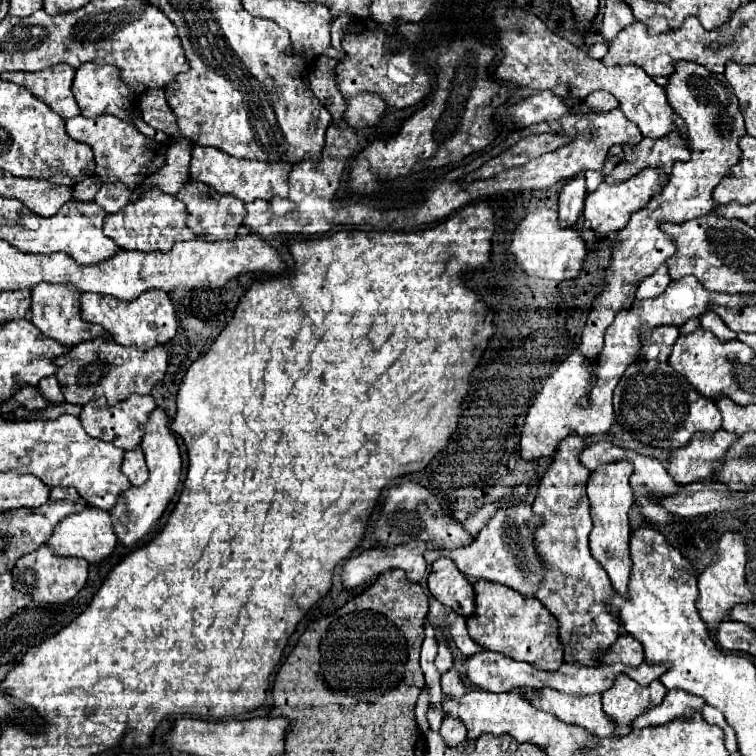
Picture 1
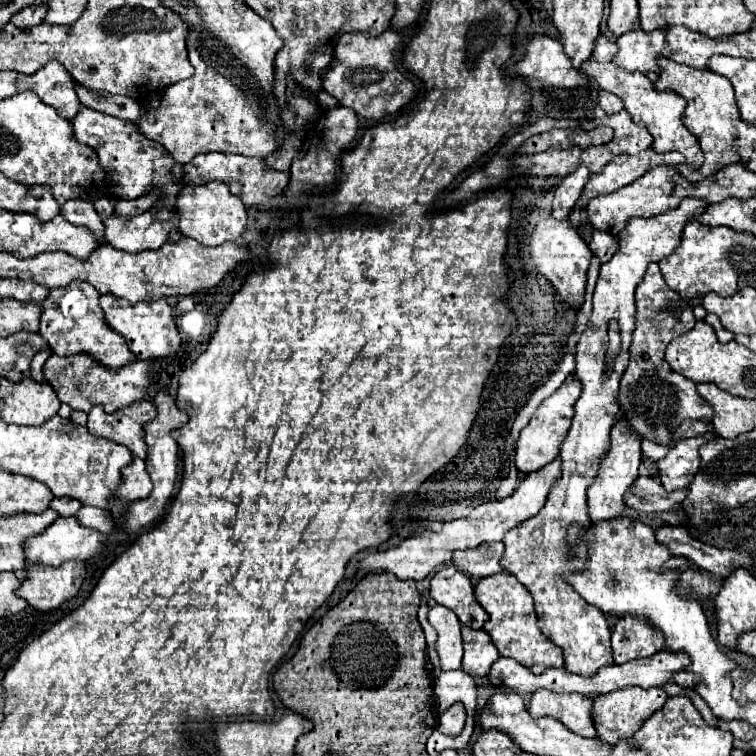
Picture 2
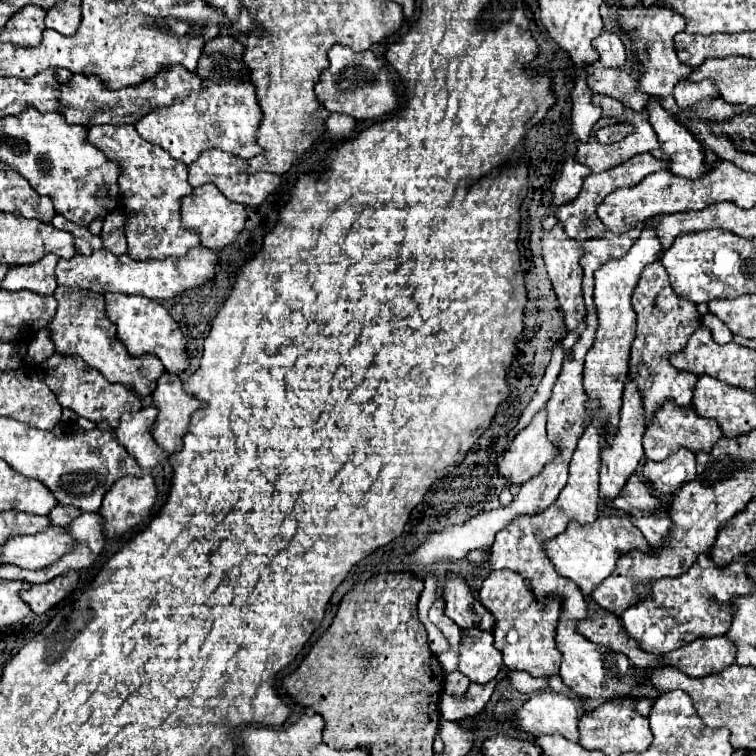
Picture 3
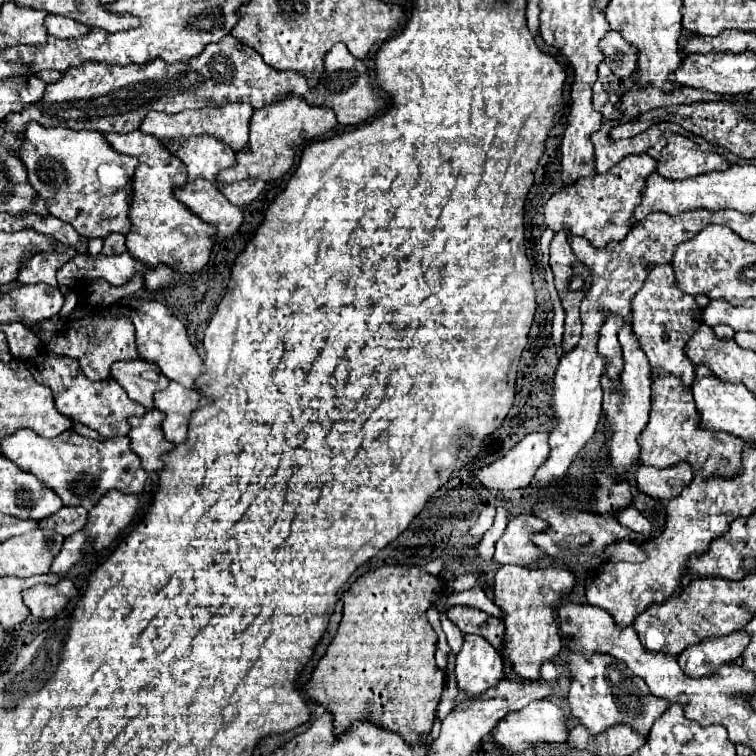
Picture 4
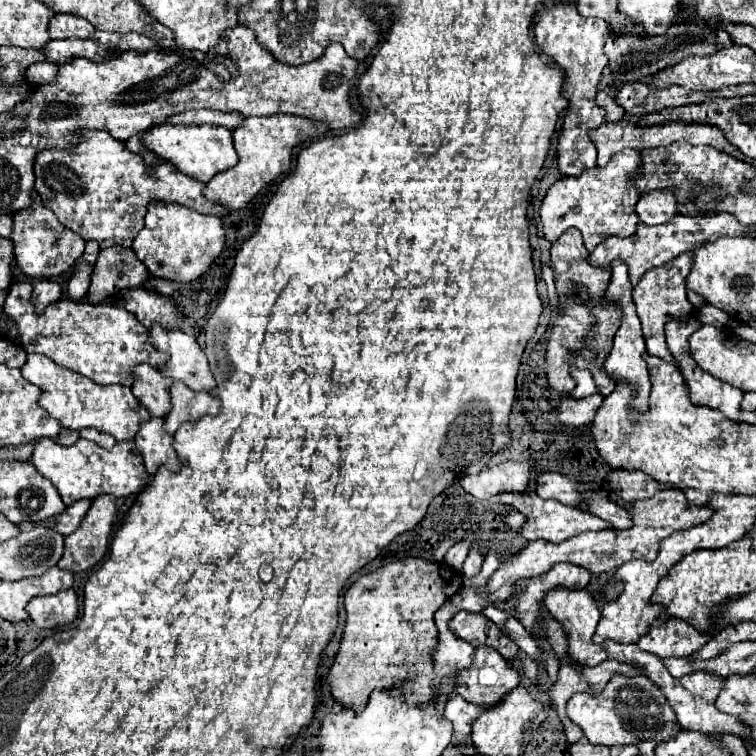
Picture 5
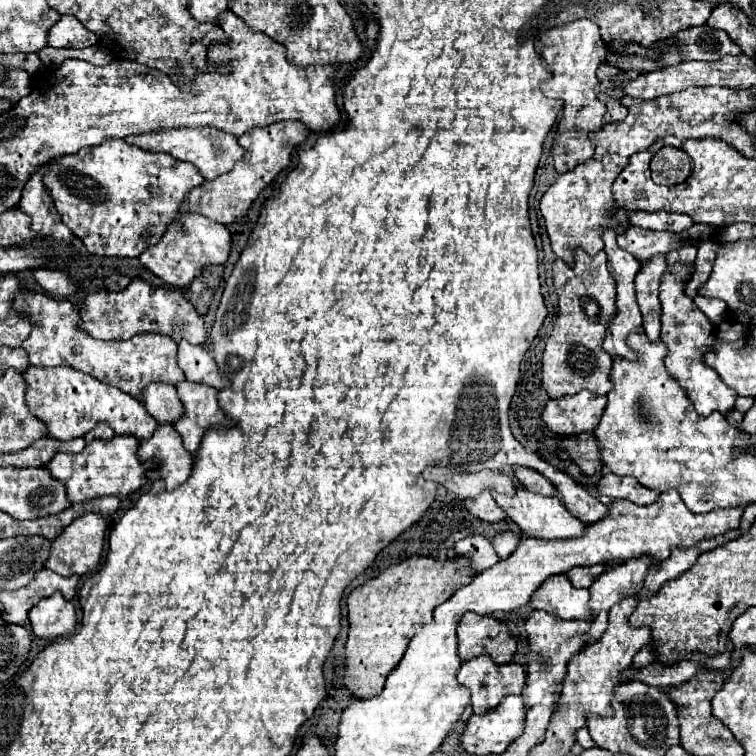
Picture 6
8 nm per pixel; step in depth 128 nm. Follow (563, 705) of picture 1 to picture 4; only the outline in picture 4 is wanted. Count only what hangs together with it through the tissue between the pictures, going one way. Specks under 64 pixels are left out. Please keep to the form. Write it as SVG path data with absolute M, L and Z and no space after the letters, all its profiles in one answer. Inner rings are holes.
M542 698L542 700L530 702L522 710L516 710L516 712L510 712L508 716L504 716L504 720L500 720L496 724L496 728L492 730L492 738L496 744L504 746L510 752L522 752L536 742L566 742L568 732L570 732L568 718L566 718L564 710L560 706L556 706L556 702L552 702L550 698Z

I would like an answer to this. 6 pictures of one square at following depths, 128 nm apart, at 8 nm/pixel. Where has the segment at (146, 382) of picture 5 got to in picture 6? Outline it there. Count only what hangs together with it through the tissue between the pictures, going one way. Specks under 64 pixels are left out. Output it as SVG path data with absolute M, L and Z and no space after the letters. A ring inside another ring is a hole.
M152 382L142 390L142 400L144 408L148 410L148 414L152 414L156 418L156 422L160 424L172 424L172 420L180 418L180 412L184 410L178 396L176 396L176 388L172 384L164 384L164 382Z

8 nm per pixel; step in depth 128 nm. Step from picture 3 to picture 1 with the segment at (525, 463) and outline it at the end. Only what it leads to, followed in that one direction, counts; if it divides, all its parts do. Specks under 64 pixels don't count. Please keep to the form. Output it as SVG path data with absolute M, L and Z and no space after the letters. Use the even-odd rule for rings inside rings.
M686 276L680 280L672 280L656 298L648 300L634 300L628 312L618 312L610 328L604 336L604 348L594 362L588 362L584 354L576 348L564 362L560 362L558 370L544 382L540 394L536 396L534 404L528 410L526 424L522 430L520 454L526 460L536 460L542 456L550 456L556 446L570 434L578 436L596 436L610 432L614 424L612 412L612 392L620 382L624 370L638 360L642 350L640 334L652 332L656 326L676 326L680 328L690 318L698 318L704 312L710 312L708 304L718 304L726 308L742 308L744 298L748 294L724 294L724 292L710 292L706 290L694 276ZM588 386L590 392L588 392ZM580 398L588 398L588 406L580 406Z

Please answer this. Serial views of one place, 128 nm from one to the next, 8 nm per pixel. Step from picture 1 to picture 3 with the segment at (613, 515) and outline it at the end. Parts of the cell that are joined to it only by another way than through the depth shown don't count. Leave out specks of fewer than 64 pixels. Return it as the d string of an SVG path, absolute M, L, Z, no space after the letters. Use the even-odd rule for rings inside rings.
M632 380L626 382L624 396L622 396L622 410L620 410L620 424L616 434L610 438L608 446L604 448L604 460L602 460L602 470L600 470L600 498L602 502L614 500L628 478L636 472L640 458L644 456L642 450L642 436L644 436L644 416L640 416L640 396L636 396L636 388L632 388Z

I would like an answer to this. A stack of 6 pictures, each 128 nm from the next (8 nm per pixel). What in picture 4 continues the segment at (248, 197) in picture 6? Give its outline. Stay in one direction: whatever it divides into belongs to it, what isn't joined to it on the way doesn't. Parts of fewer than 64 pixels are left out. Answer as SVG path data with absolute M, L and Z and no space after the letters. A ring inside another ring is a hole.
M280 96L280 100L274 100L260 110L254 112L250 120L250 148L248 152L236 154L238 164L230 170L224 170L218 174L220 182L232 184L242 178L260 178L260 180L278 180L282 178L294 164L294 154L300 146L304 146L307 140L326 134L336 126L336 116L330 108L310 106L302 96Z

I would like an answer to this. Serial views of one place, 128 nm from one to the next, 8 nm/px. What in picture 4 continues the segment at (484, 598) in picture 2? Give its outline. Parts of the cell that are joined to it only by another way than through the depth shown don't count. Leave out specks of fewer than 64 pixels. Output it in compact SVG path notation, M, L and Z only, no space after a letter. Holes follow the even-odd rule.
M514 564L502 566L494 580L492 580L492 594L494 594L494 604L502 610L504 614L504 624L506 624L506 634L504 634L504 642L502 642L502 656L506 660L512 662L514 672L524 678L524 680L538 680L540 678L540 666L546 660L554 660L560 650L562 650L562 640L560 640L560 632L556 626L556 618L554 618L554 610L562 604L562 600L570 594L574 586L574 574L568 572L568 568L520 568Z

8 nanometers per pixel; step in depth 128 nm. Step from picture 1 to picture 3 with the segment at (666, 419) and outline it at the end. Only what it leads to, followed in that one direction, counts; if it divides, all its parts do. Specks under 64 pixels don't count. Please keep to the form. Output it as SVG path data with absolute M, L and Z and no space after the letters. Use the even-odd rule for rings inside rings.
M658 260L644 268L640 282L632 294L632 308L638 316L638 328L630 354L630 380L638 384L638 392L642 396L642 406L644 406L644 422L652 424L654 414L668 400L676 402L680 408L692 408L692 392L698 378L690 372L676 370L670 364L668 356L678 348L682 348L684 342L688 342L694 330L700 328L702 318L696 312L696 304L672 292L668 284L668 274L664 266L658 264Z

